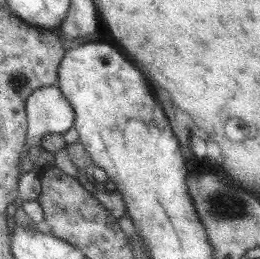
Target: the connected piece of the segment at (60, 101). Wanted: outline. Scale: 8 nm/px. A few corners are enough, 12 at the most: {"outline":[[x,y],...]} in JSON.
{"outline":[[57,85],[25,98],[23,154],[46,134],[64,135],[74,111]]}

